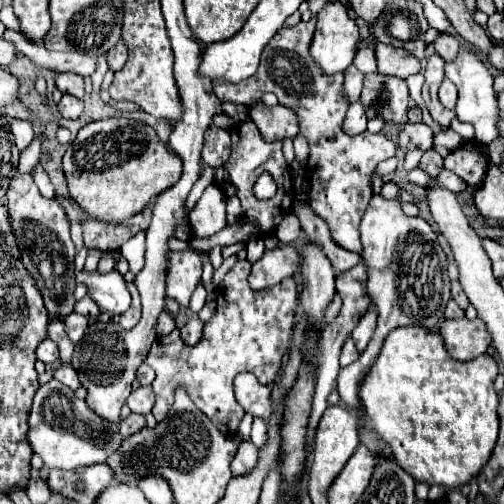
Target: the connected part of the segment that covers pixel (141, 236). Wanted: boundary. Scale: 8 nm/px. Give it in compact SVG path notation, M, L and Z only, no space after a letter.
M139 232L129 242L125 242L121 246L121 254L127 258L131 272L135 272L135 274L141 272L141 268L145 264L145 232Z

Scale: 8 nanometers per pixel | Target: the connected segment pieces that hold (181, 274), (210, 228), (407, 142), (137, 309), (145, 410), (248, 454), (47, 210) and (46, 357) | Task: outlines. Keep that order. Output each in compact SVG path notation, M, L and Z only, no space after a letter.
M169 252L167 256L167 296L177 300L181 306L189 306L195 288L201 282L203 262L197 252Z
M209 184L189 214L195 238L209 238L227 226L225 220L225 194L219 186Z
M423 122L405 124L399 134L399 146L403 150L415 150L415 148L429 150L433 146L433 136L435 136L433 130Z
M127 282L127 288L131 291L132 302L131 306L129 306L129 310L127 312L123 312L121 314L121 318L119 318L119 324L125 328L125 330L129 330L129 328L133 328L137 322L139 322L139 314L141 314L141 304L139 304L139 293L134 283Z
M141 386L141 388L133 390L131 396L127 398L127 406L135 414L149 414L155 406L155 394L153 394L151 386Z
M241 442L231 462L231 472L235 476L245 476L255 468L255 464L257 464L257 448L251 442Z
M17 174L7 190L7 208L13 222L13 232L21 250L21 258L29 274L35 278L37 288L45 300L49 316L61 316L65 320L75 306L75 246L69 234L69 218L57 200L47 200L39 194L31 174Z
M45 338L39 346L37 346L37 358L45 364L53 364L59 360L59 352L57 352L57 344L53 344L53 340Z

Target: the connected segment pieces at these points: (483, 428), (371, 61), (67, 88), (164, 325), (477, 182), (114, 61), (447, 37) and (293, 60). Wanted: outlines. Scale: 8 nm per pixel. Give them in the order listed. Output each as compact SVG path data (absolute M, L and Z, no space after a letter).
M421 326L395 328L385 338L383 348L373 362L373 368L369 368L369 376L361 380L361 404L367 418L371 420L379 436L389 444L395 462L415 480L457 488L475 478L489 460L499 434L499 394L493 388L493 380L499 368L497 362L487 356L485 376L477 378L475 372L479 368L475 362L477 358L469 362L457 362L455 358L451 358L437 330L429 332Z
M373 38L373 44L369 44L369 46L361 44L359 50L357 50L357 56L355 56L355 62L353 62L353 64L359 68L361 74L377 72L377 60L375 60L373 46L375 46L375 38Z
M59 72L59 74L55 74L55 86L63 94L71 94L71 96L77 96L77 98L85 96L83 78L77 76L77 74L73 74L73 72Z
M163 310L163 314L161 314L161 318L157 320L157 334L159 336L165 336L165 334L171 334L173 330L175 330L175 318L167 312L167 310Z
M465 140L445 156L445 168L455 172L467 186L473 188L481 188L487 166L487 156L475 140Z
M119 40L109 52L107 52L107 64L111 70L121 70L127 62L127 48L125 48L125 42Z
M441 32L441 34L435 38L433 48L435 48L435 52L437 52L445 62L449 62L449 60L453 60L453 58L457 56L459 40L457 40L453 34L449 34L449 32Z
M315 16L309 22L299 22L293 28L283 26L265 46L259 70L249 80L241 80L241 84L221 84L221 80L217 80L217 84L213 84L213 92L223 102L229 100L243 106L251 106L263 96L263 92L273 92L281 106L293 108L293 112L297 112L299 132L309 144L309 206L319 218L327 222L335 244L361 254L359 222L369 204L369 198L373 196L371 174L379 162L391 158L397 152L397 146L383 132L371 134L365 130L365 134L359 136L347 136L343 132L343 118L349 106L343 90L343 74L337 72L335 76L325 76L325 72L313 64L313 58L309 56L313 32Z

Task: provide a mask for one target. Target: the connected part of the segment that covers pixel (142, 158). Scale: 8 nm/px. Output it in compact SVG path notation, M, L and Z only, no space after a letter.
M101 118L85 124L63 156L63 172L77 206L89 216L125 220L141 212L153 196L181 178L181 160L165 148L155 130L131 118Z

